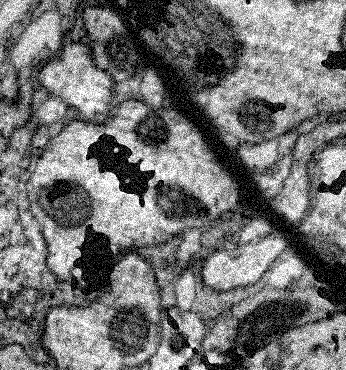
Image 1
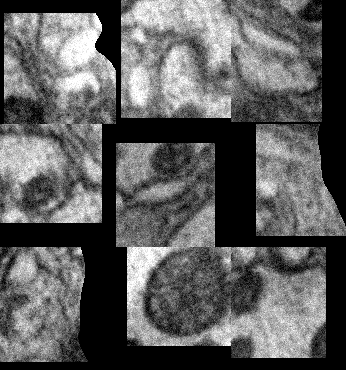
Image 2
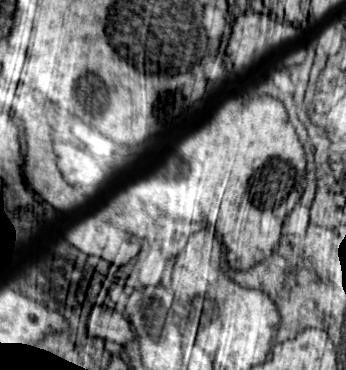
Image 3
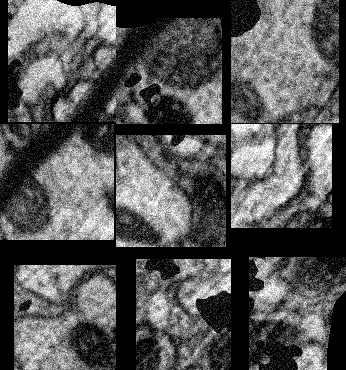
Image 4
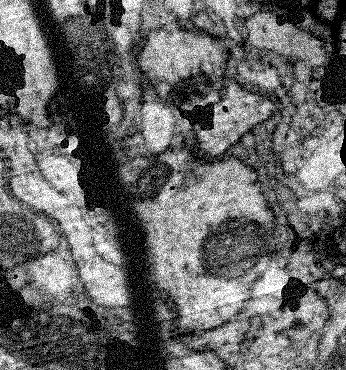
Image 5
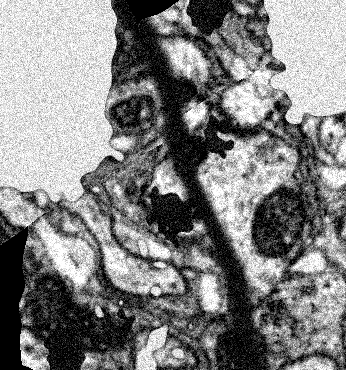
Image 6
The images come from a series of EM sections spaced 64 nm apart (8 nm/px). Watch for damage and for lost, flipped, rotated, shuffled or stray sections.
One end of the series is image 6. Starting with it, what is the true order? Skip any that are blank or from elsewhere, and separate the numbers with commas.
6, 2, 5, 3, 4, 1

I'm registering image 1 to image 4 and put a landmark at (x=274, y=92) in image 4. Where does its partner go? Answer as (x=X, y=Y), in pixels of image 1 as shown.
(x=292, y=105)

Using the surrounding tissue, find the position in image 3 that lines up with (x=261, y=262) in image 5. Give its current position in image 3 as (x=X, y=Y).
(x=289, y=200)

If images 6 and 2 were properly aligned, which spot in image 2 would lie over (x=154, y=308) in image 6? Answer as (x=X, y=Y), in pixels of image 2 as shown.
(x=289, y=109)

